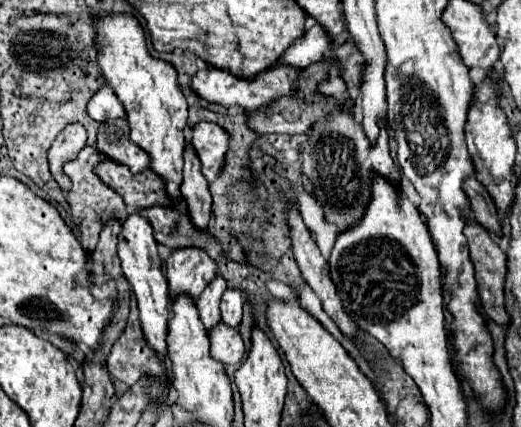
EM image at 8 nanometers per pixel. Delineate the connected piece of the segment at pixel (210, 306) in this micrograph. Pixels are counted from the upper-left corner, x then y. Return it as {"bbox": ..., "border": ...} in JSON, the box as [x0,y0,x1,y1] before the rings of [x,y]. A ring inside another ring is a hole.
{"bbox":[197,277,227,331],"border":[[[215,277],[207,285],[207,289],[199,295],[199,299],[197,299],[197,311],[199,311],[201,321],[203,321],[203,325],[205,325],[207,331],[211,331],[221,321],[219,301],[221,301],[221,295],[223,295],[225,289],[227,289],[225,279],[223,277]]]}

